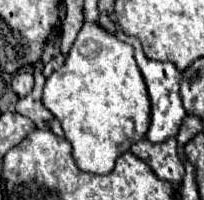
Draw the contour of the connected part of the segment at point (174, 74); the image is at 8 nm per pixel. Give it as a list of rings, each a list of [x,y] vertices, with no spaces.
[[[120,28],[116,32],[116,38],[134,46],[138,68],[140,68],[144,80],[146,80],[146,88],[148,88],[148,94],[150,94],[150,100],[152,100],[152,122],[150,122],[150,130],[148,130],[146,138],[152,144],[160,144],[160,142],[166,142],[168,138],[176,138],[178,130],[182,126],[182,120],[186,118],[186,112],[184,112],[184,106],[182,106],[182,100],[180,100],[180,94],[178,94],[178,82],[182,80],[182,74],[170,62],[156,62],[156,60],[146,58],[144,52],[142,52],[142,46],[138,42],[138,38],[126,36]]]

